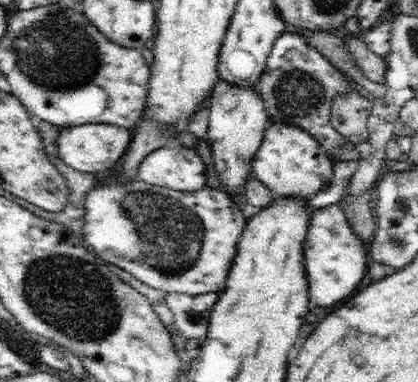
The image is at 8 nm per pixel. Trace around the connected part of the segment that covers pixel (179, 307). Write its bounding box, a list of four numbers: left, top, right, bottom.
[166,292,219,344]

